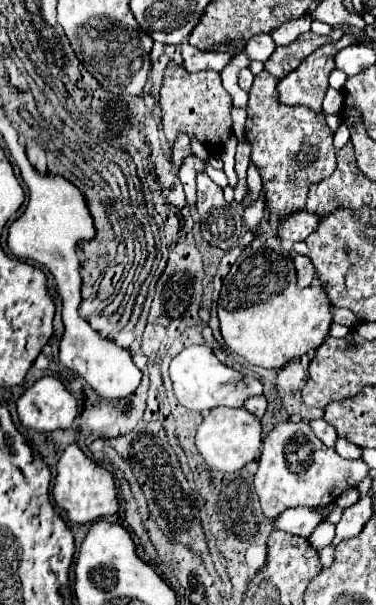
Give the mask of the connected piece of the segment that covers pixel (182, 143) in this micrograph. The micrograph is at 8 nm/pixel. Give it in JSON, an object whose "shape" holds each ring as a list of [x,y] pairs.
{"shape":[[[181,133],[181,135],[177,137],[175,145],[173,145],[173,165],[179,169],[179,167],[183,165],[183,159],[185,159],[187,155],[193,155],[193,153],[191,153],[191,143],[189,143],[189,135]]]}

